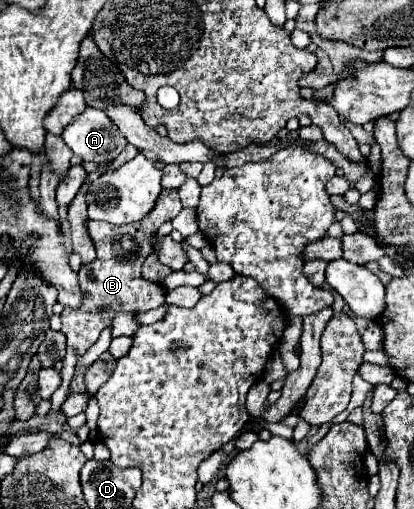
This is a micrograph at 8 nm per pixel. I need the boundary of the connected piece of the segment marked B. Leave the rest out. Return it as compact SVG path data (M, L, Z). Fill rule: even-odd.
M163 189L159 195L159 201L155 203L155 209L147 217L135 223L127 225L111 225L107 221L85 221L87 233L93 239L93 245L97 249L97 257L91 265L81 265L77 279L83 293L83 303L77 309L63 309L61 313L61 331L67 337L67 355L63 359L63 385L53 393L51 397L51 409L49 415L57 413L67 399L67 389L73 379L73 369L79 361L79 357L97 341L99 333L111 325L111 319L117 311L125 313L137 313L137 311L149 311L157 309L165 303L165 291L159 289L157 283L141 279L141 265L145 257L151 253L151 233L159 229L161 223L171 221L181 211L181 201L177 195L177 189Z

